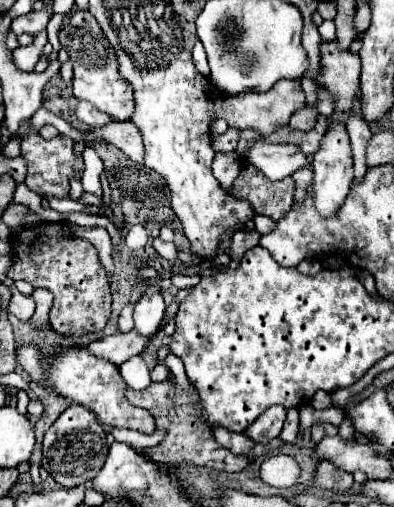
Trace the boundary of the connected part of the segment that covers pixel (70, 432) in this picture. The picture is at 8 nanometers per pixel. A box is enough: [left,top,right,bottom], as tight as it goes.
[42,404,108,488]

